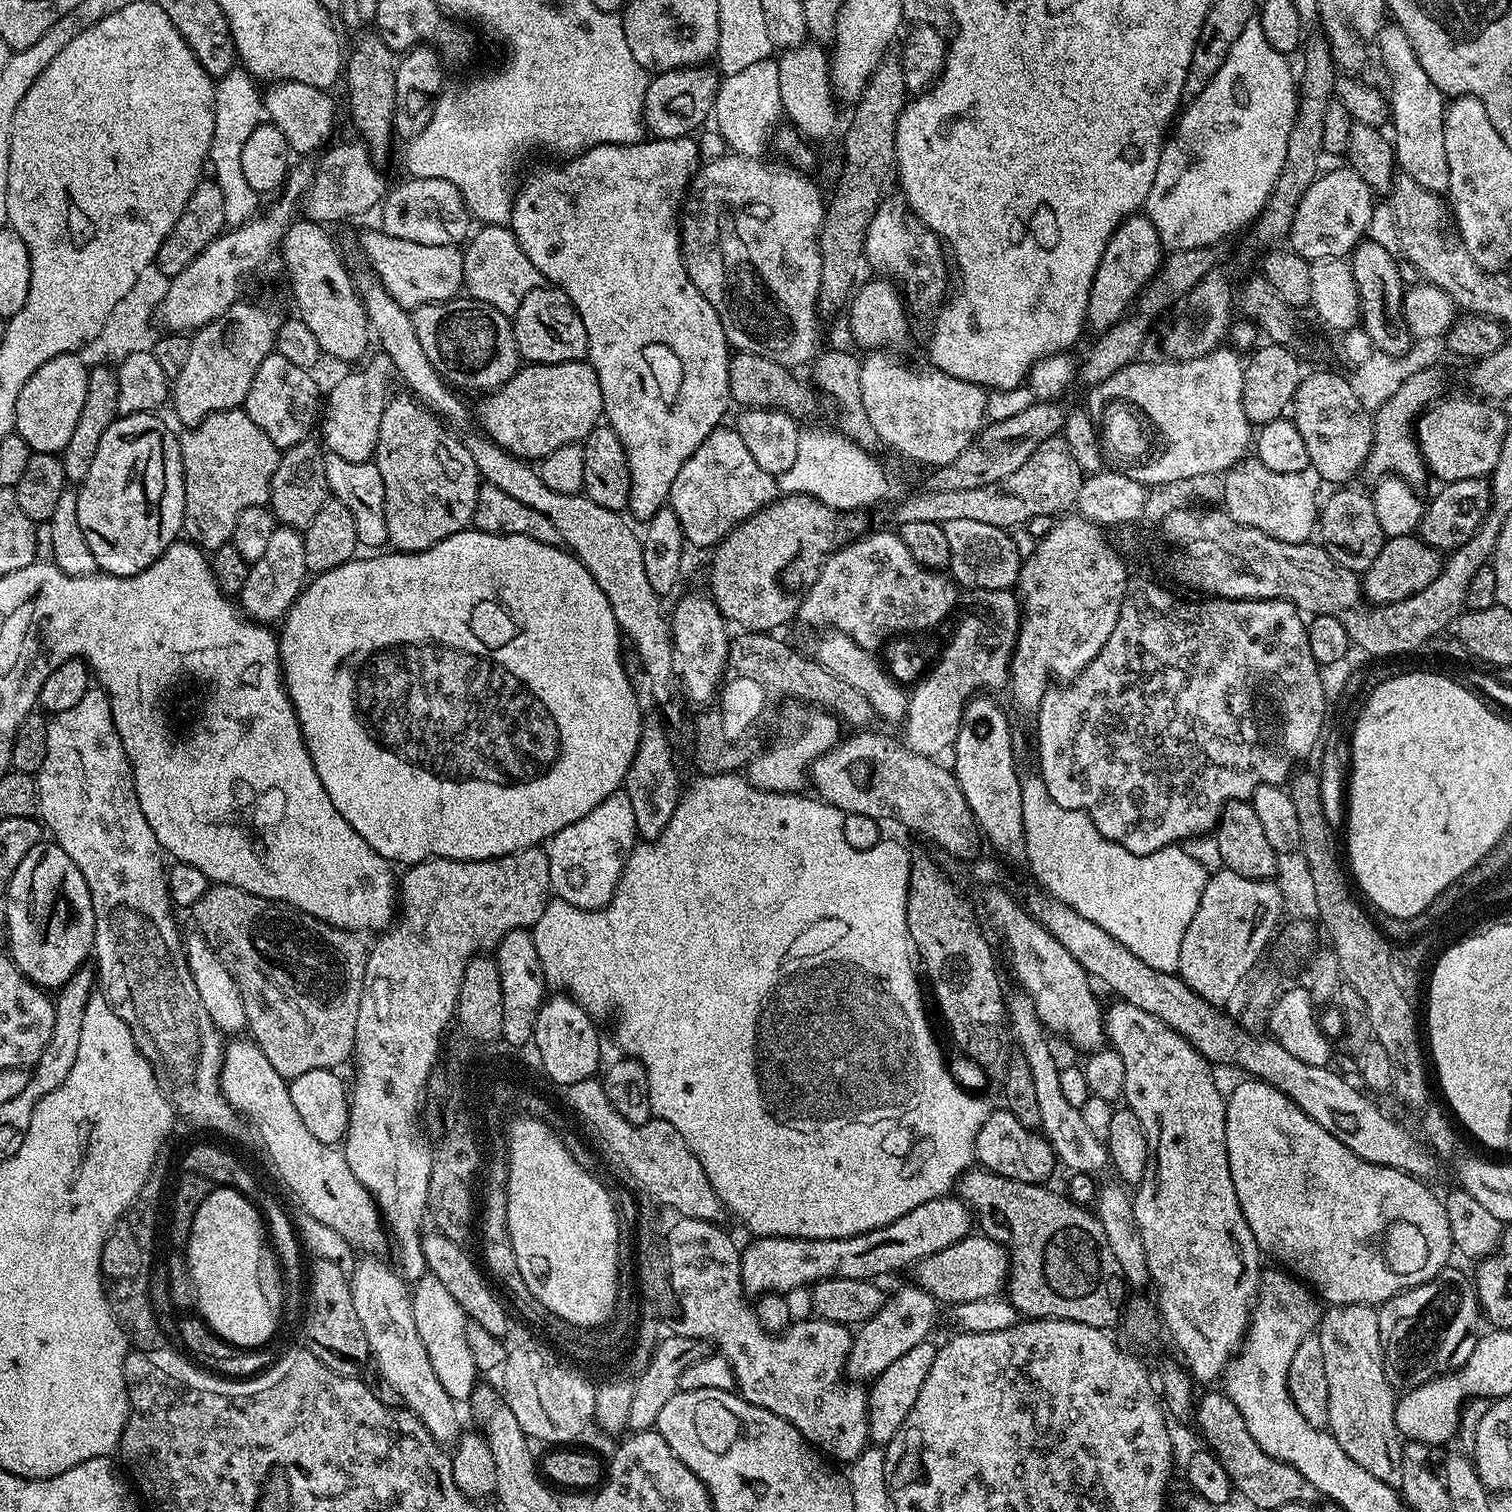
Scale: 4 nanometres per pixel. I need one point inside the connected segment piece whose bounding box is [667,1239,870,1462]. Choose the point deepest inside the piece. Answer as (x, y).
(796, 1374)

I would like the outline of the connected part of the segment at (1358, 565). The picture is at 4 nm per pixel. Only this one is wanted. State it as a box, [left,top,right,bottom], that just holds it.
[1318,486,1386,574]

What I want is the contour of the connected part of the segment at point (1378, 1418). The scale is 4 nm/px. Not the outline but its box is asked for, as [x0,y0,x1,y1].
[1318,1304,1404,1489]

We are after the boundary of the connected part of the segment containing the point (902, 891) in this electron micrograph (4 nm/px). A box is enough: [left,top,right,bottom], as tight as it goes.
[532,772,990,1238]

